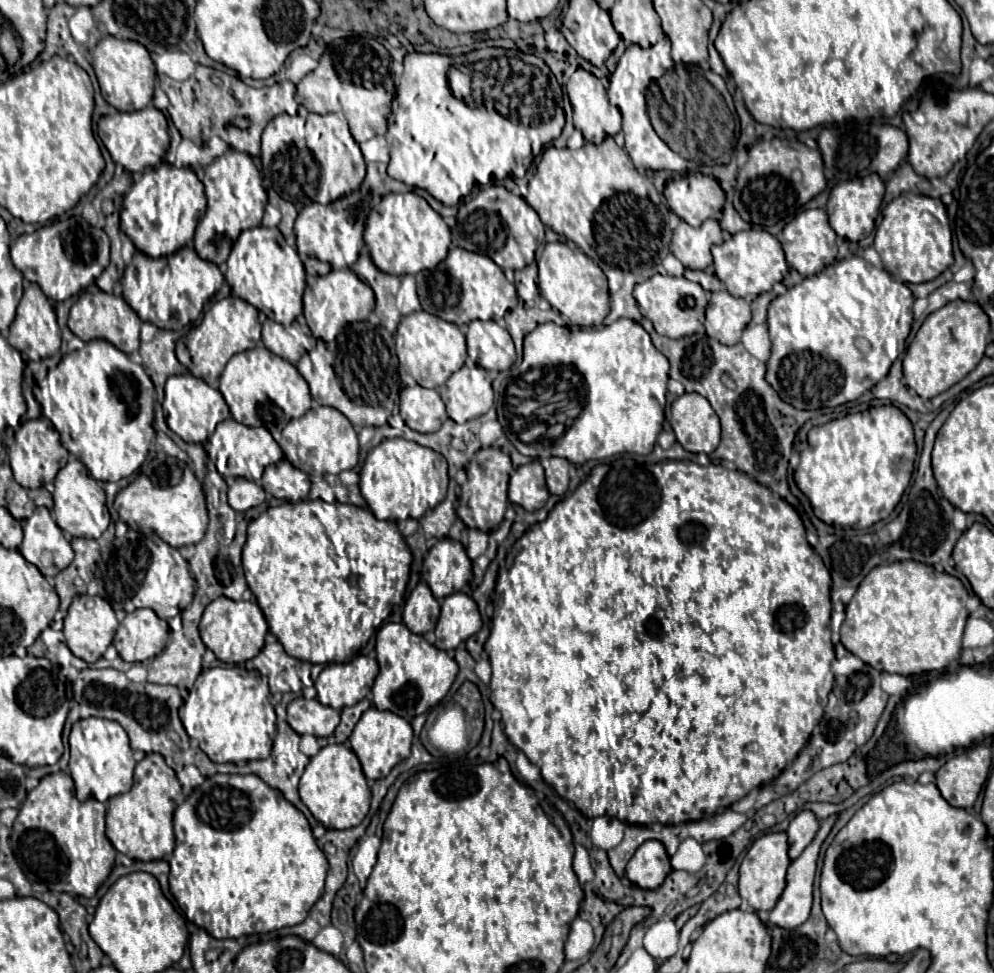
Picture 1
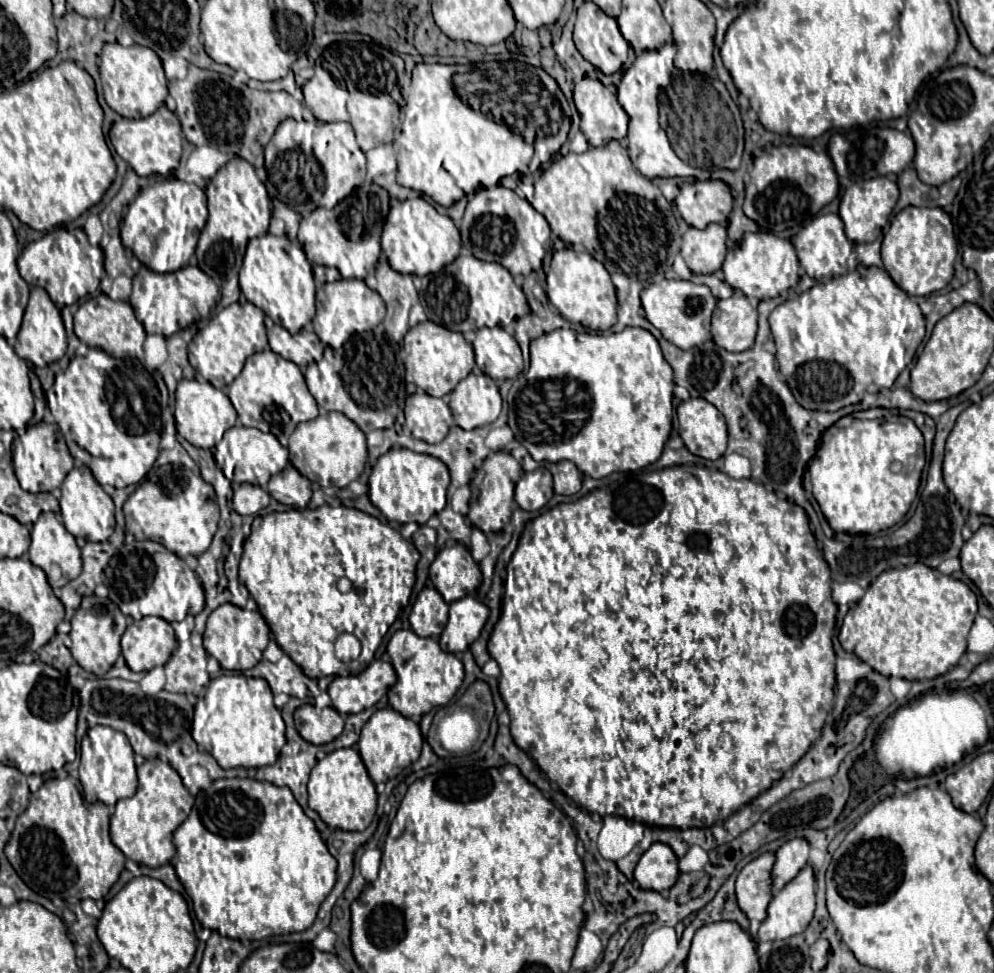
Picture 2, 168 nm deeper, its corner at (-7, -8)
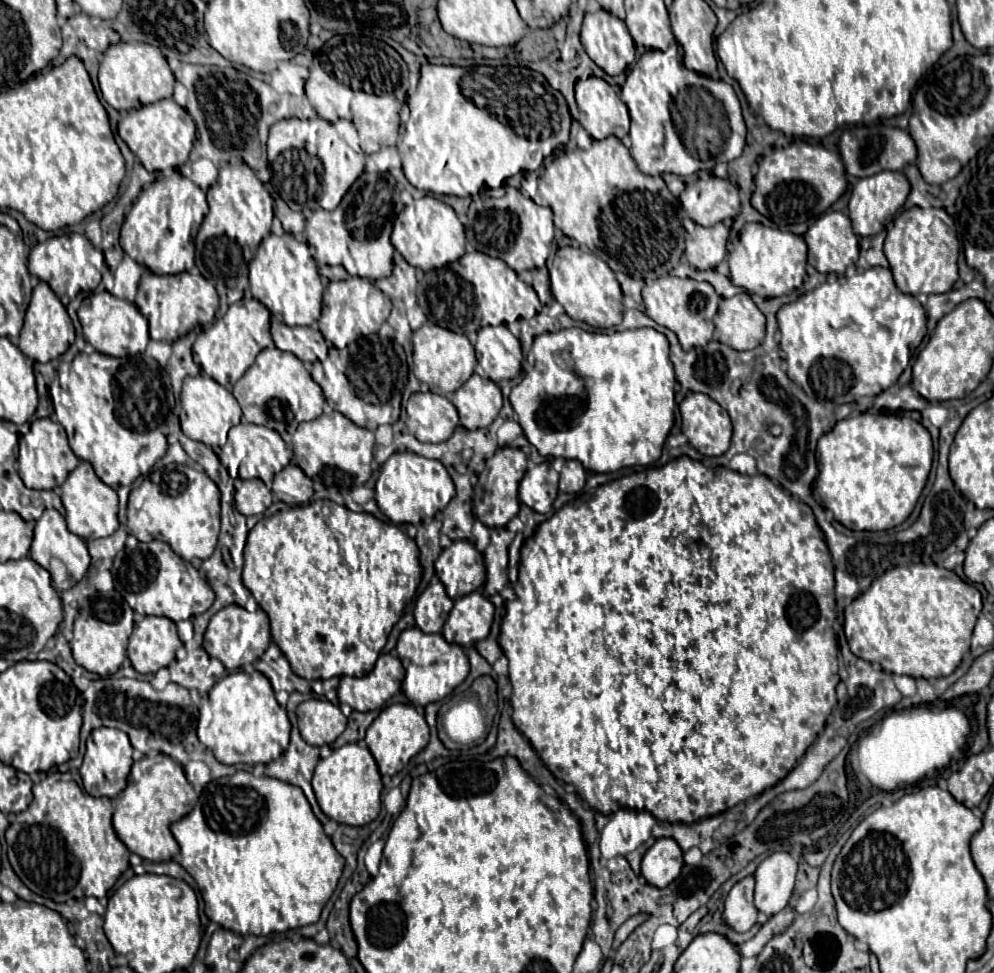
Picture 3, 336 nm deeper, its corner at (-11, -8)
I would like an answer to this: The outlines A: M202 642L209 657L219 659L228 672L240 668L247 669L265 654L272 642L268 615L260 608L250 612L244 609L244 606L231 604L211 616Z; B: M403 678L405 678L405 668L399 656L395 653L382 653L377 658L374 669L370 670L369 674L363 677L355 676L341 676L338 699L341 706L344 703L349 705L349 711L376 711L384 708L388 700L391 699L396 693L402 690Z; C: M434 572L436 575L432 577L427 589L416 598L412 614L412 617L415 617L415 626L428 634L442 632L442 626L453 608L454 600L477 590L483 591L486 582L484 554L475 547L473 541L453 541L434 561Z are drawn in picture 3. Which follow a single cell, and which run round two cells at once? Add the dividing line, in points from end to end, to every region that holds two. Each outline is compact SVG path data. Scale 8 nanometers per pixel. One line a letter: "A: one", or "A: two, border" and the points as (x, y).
A: one
B: one
C: two, border (435, 576), (440, 580), (446, 593), (453, 600)

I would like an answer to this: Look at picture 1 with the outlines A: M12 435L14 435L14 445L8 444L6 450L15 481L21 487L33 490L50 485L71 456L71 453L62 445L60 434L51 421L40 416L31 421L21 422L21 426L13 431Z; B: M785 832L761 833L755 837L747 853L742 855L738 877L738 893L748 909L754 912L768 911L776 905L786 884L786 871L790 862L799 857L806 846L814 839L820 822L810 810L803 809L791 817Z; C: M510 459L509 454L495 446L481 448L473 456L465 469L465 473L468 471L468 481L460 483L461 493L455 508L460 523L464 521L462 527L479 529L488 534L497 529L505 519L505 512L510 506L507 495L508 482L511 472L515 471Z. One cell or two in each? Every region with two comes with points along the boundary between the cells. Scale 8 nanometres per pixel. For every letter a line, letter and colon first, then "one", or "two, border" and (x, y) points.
A: one
B: two, border (785, 831), (788, 842), (788, 857), (791, 860)
C: one

